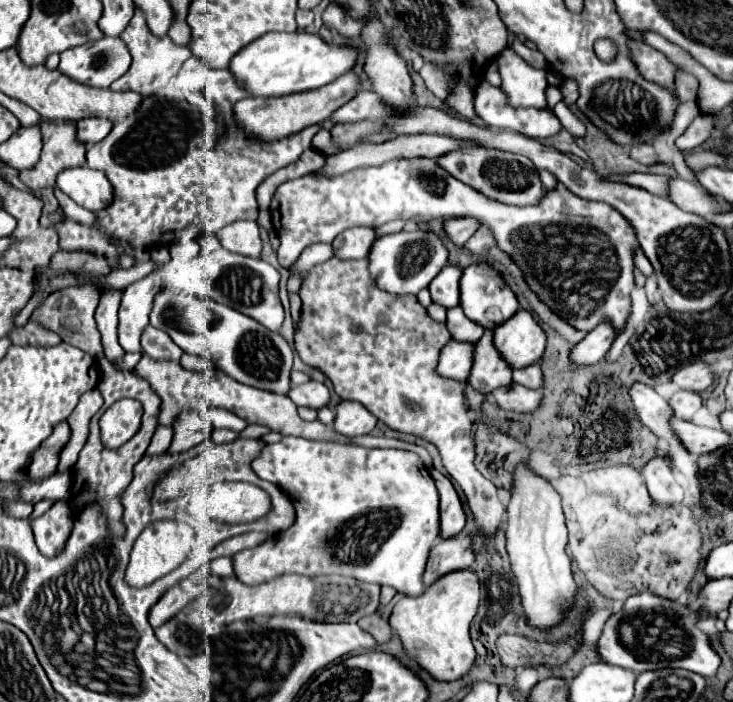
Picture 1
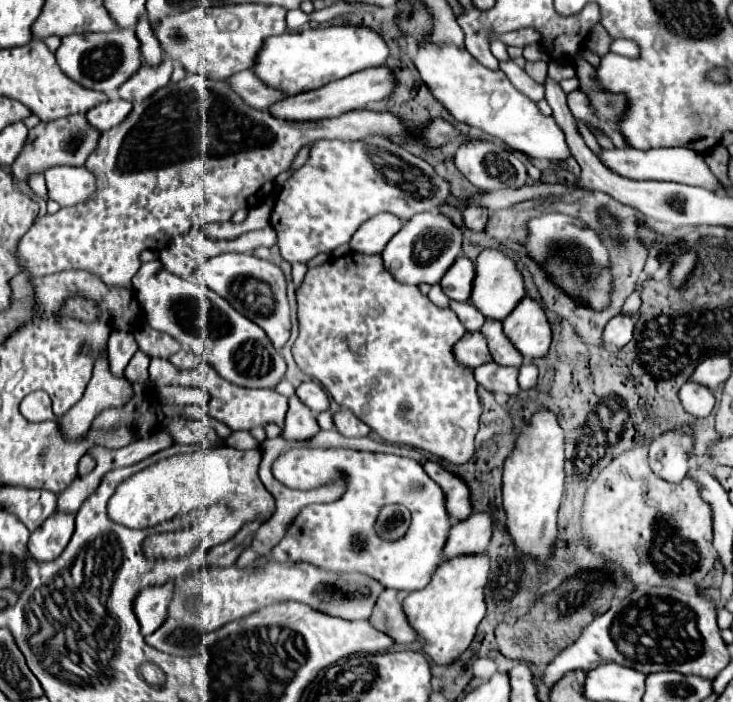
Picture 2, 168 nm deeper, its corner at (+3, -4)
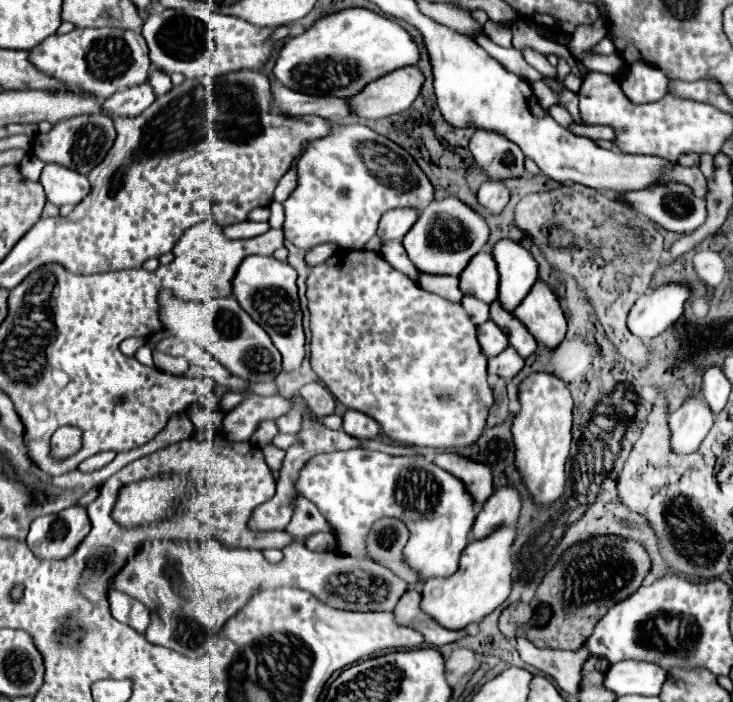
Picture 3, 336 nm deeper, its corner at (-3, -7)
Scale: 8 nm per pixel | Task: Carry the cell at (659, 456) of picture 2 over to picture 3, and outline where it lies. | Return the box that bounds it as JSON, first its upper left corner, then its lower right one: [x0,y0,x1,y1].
[670,395,714,453]

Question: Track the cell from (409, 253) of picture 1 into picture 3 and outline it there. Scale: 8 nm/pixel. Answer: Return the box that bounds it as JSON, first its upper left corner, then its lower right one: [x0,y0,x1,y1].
[402,199,490,275]

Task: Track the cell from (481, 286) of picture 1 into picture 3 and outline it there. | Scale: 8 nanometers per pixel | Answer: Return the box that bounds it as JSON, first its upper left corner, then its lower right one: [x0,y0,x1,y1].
[494,239,538,311]

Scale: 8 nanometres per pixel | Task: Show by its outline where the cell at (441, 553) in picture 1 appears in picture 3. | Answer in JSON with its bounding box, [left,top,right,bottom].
[472,485,522,539]

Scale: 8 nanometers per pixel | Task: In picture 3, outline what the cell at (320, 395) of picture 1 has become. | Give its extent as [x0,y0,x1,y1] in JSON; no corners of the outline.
[300,383,334,417]

